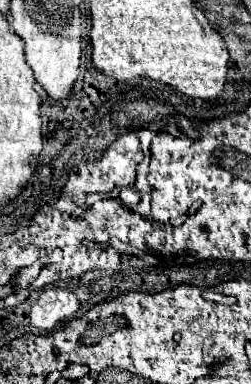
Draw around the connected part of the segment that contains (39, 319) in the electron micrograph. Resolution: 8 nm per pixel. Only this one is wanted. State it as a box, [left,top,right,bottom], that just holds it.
[30,287,79,331]

